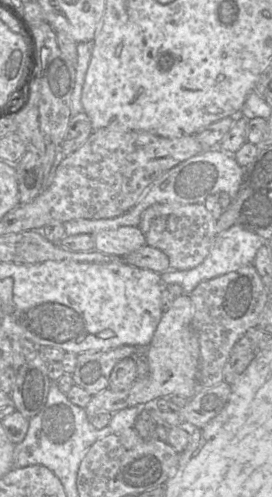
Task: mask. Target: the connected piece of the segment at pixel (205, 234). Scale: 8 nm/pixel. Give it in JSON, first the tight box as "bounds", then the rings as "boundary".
{"bounds":[138,204,216,271],"boundary":[[[153,204],[142,212],[138,227],[146,244],[163,251],[169,258],[170,268],[179,271],[190,270],[201,264],[216,236],[216,220],[204,204]]]}

